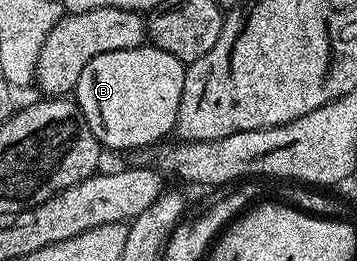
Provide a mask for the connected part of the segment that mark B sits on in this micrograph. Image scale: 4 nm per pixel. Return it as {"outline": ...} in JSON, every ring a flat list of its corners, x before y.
{"outline":[[149,44,120,52,104,52,96,56,96,60,88,60,84,72,80,72,76,101,88,128,92,128,105,149,106,146,110,150,138,150,141,146,150,148,161,143,165,139,162,137,177,127,185,75,186,66,180,59]]}

